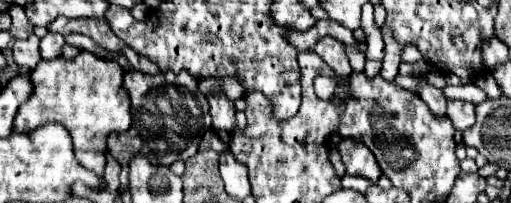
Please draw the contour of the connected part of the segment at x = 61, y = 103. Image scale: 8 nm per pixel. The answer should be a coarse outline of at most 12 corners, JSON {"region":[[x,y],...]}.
{"region":[[40,61],[20,133],[46,121],[104,173],[106,139],[130,127],[116,61]]}

